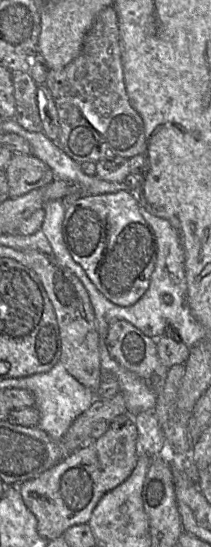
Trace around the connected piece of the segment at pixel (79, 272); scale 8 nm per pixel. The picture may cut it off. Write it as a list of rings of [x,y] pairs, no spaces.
[[[53,200],[45,202],[43,209],[45,217],[40,229],[47,238],[53,255],[60,264],[69,268],[82,282],[83,277],[87,276],[83,268],[72,259],[63,240],[62,222],[66,207],[61,200]]]

